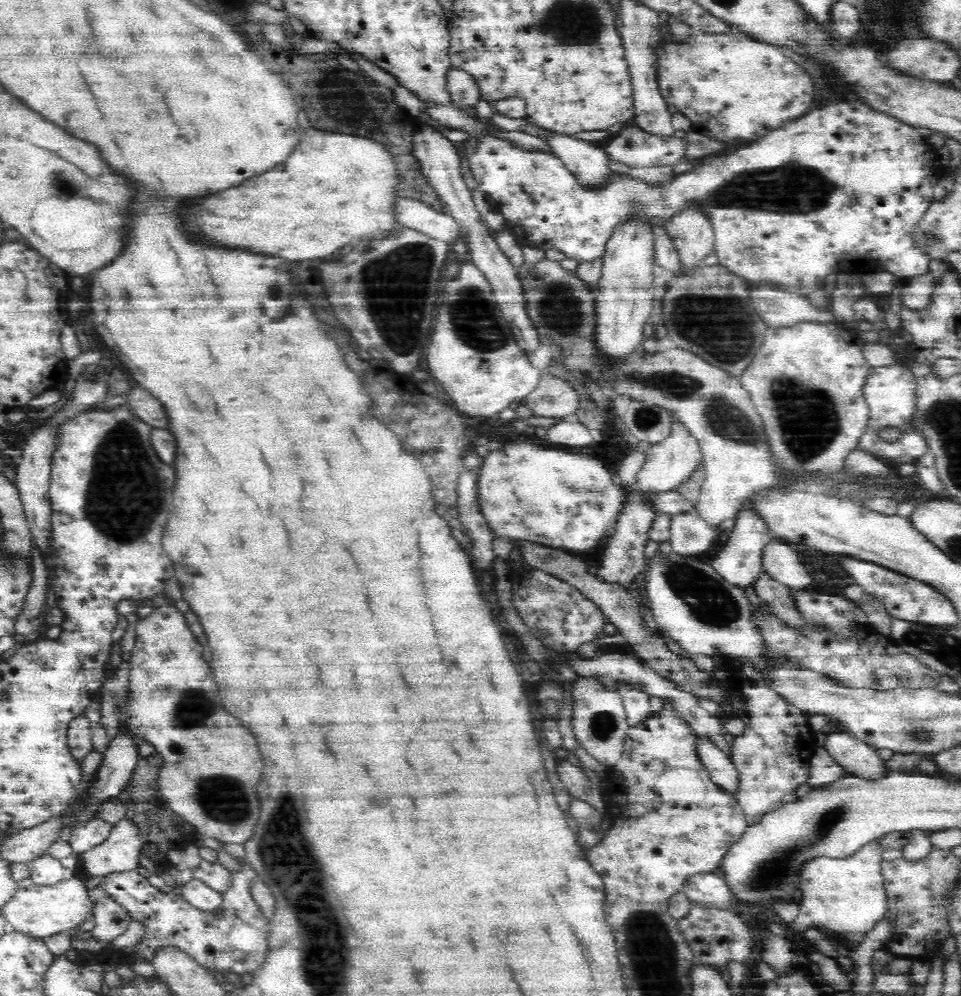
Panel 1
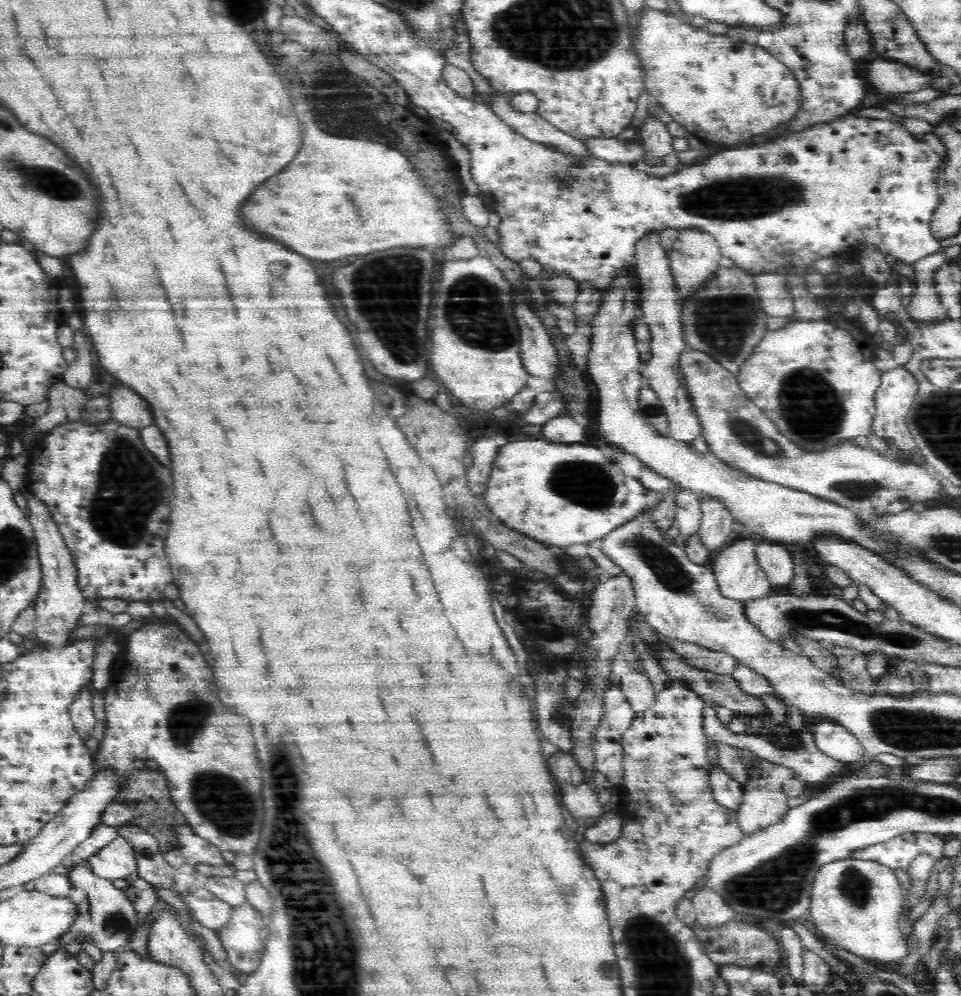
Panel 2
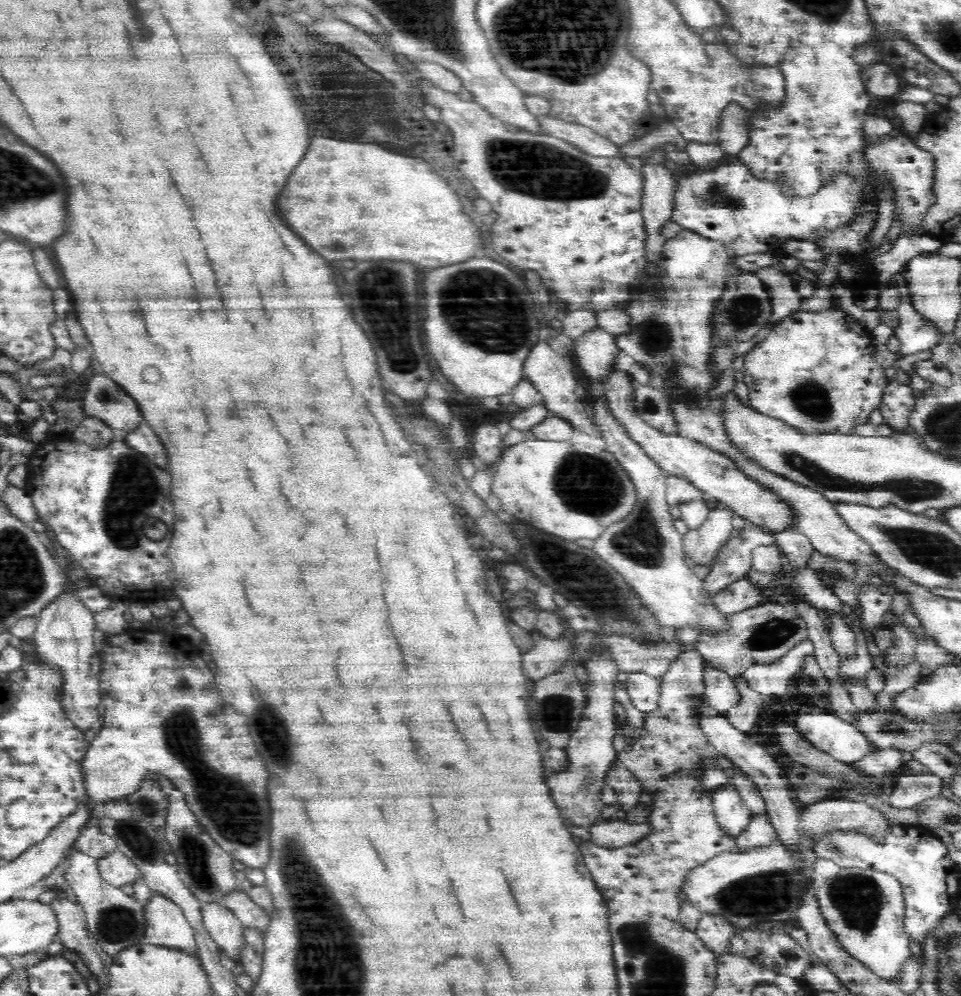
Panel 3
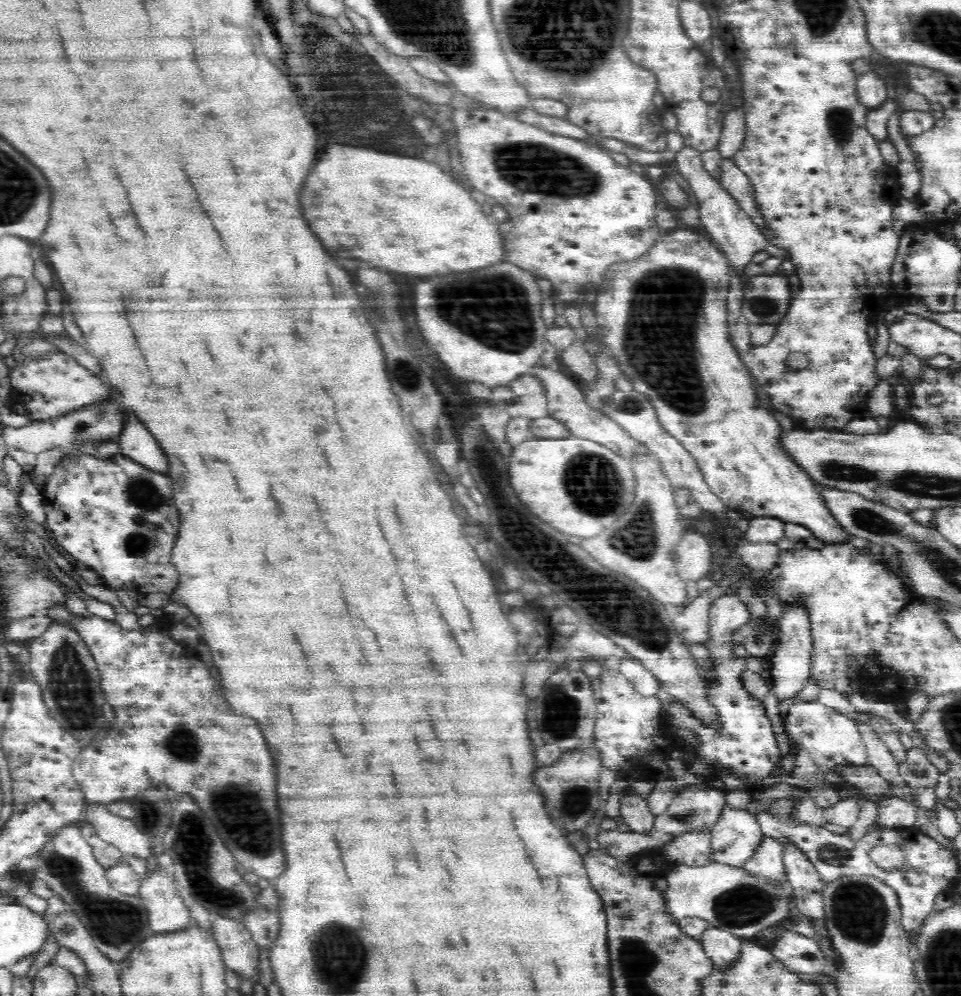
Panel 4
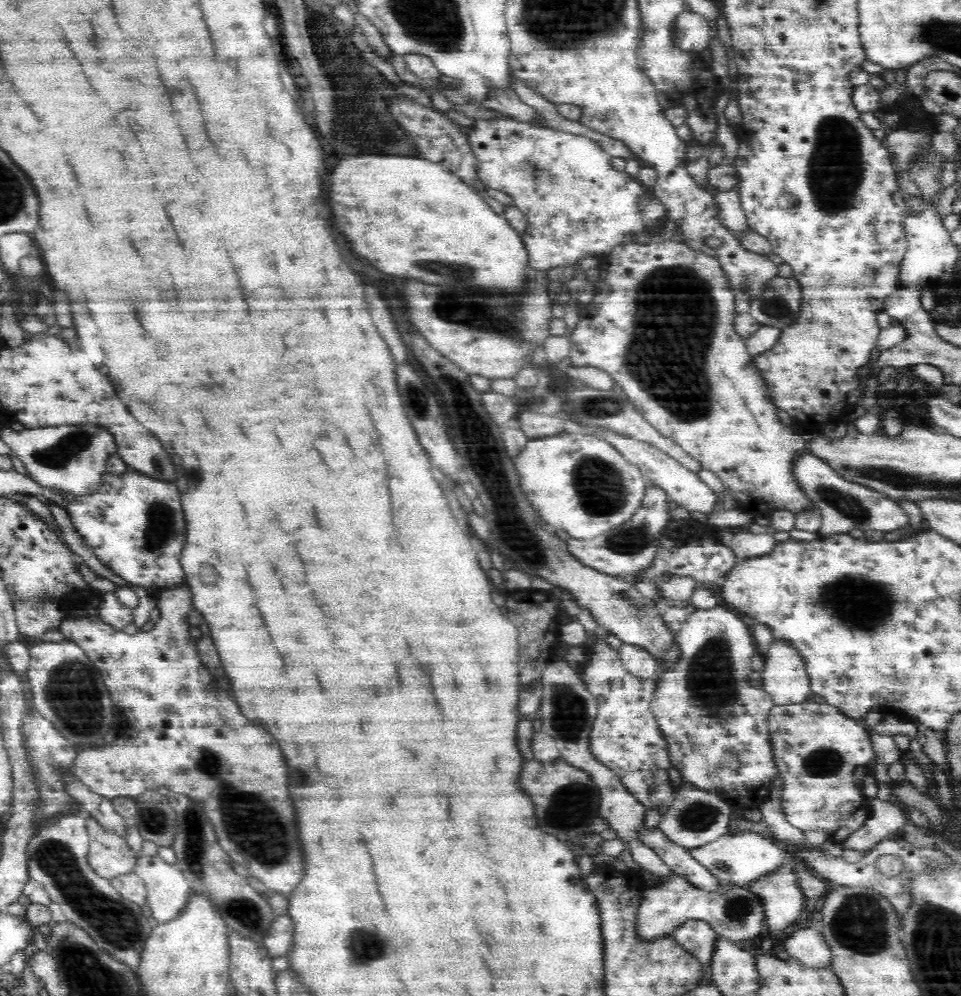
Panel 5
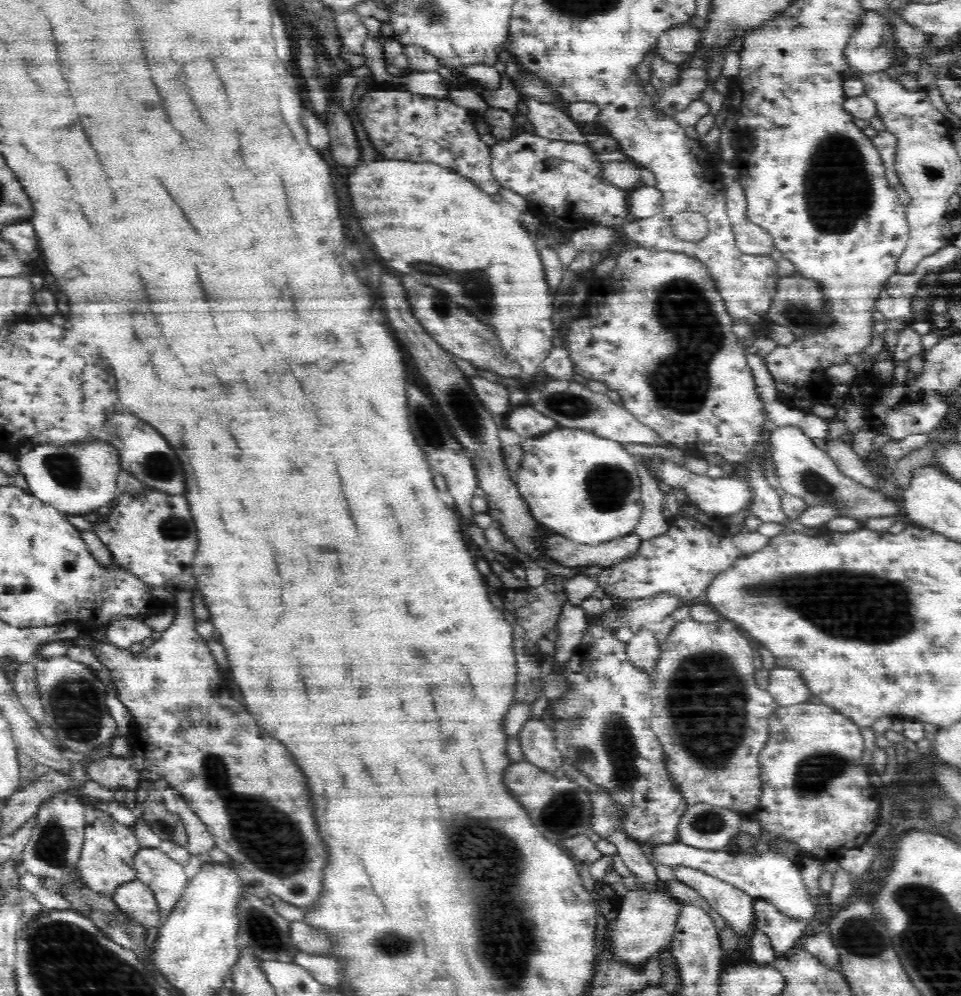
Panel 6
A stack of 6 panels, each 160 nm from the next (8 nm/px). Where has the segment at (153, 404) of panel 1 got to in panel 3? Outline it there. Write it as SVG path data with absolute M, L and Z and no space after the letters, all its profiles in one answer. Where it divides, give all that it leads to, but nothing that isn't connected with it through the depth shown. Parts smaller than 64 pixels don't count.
M93 375L84 394L85 414L101 418L118 434L132 433L144 422L136 400L110 378Z

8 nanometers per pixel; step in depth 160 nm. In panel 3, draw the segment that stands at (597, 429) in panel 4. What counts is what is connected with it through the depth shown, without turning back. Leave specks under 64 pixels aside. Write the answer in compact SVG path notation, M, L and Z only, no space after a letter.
M541 335L536 340L536 344L530 348L524 362L523 371L526 380L530 381L540 391L543 396L543 403L551 410L552 414L569 421L578 431L598 436L592 424L592 417L586 412L588 406L582 404L584 400L577 398L574 393L575 379L566 356L560 356L550 346L544 335Z

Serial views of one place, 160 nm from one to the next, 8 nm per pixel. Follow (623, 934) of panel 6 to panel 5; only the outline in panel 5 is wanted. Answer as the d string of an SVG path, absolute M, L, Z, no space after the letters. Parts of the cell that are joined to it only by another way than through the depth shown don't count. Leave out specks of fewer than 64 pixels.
M672 872L667 877L668 880L657 887L645 890L639 914L639 934L644 938L672 933L688 919L703 920L717 935L736 942L749 941L765 933L768 920L766 906L763 898L748 884L736 884L712 875L716 884L712 888L700 888L678 872Z

